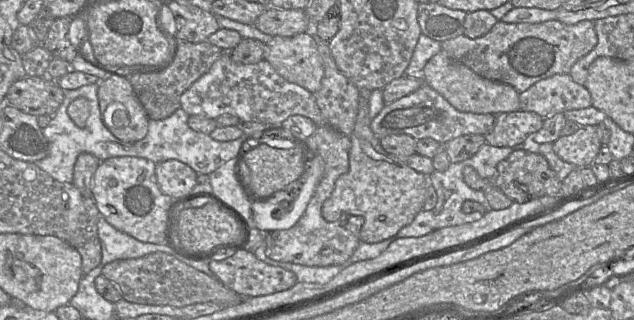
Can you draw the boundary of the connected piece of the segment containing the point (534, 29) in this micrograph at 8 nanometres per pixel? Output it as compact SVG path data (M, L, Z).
M499 20L485 36L470 39L460 35L442 42L441 47L453 61L467 66L484 78L510 84L521 93L542 79L555 74L569 74L576 61L588 54L597 42L598 37L593 21L580 21L567 25L557 20L536 24L505 23Z

